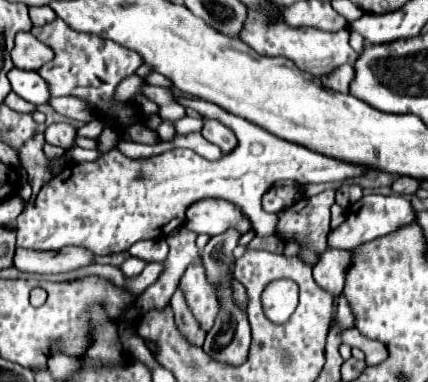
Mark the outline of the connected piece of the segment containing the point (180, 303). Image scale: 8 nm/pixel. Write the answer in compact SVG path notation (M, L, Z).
M176 289L174 296L170 301L170 306L174 312L174 321L176 321L176 327L178 331L184 335L184 339L190 343L190 345L196 345L196 347L202 347L204 343L204 331L200 331L200 325L192 319L190 315L190 309L186 307L184 303L184 297L182 293Z

